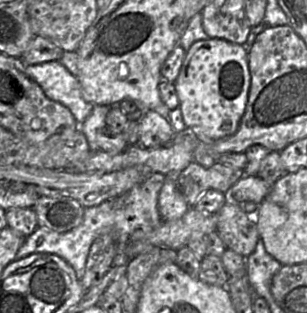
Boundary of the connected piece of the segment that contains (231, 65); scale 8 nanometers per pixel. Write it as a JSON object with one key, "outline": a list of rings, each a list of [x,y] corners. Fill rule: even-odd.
{"outline":[[[218,38],[194,42],[174,82],[185,125],[206,143],[233,135],[246,109],[250,80],[245,46]]]}

